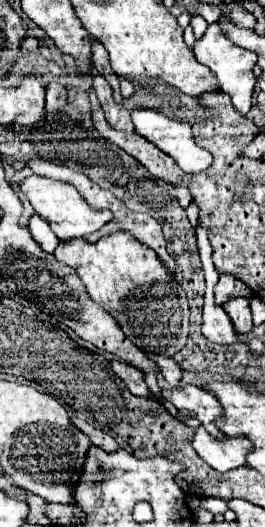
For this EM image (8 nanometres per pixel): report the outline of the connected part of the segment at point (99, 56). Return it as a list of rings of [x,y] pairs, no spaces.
[[[92,41],[92,45],[94,45],[94,67],[96,67],[96,73],[102,75],[102,77],[110,83],[110,87],[114,89],[114,99],[116,99],[116,103],[122,103],[120,81],[118,81],[118,75],[116,75],[116,73],[112,71],[112,67],[110,67],[106,49],[104,49],[98,41]]]

